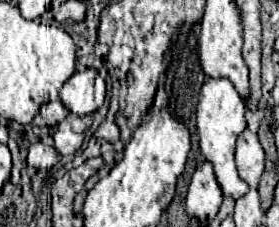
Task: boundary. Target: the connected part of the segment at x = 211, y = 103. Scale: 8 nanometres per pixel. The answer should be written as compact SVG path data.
M205 78L201 84L201 94L197 102L197 134L201 144L201 154L213 164L217 182L223 188L225 196L233 196L235 200L243 196L249 186L239 178L237 166L235 166L235 140L237 136L247 128L247 122L243 118L245 114L245 102L227 78Z

